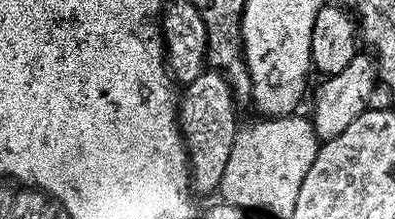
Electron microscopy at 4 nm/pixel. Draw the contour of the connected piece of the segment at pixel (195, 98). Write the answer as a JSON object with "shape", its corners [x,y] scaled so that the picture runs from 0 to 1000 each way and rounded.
{"shape":[[[524,311],[504,347],[504,365],[494,365],[484,388],[466,397],[463,425],[453,447],[453,498],[448,511],[448,553],[458,580],[463,616],[466,680],[476,685],[484,726],[484,845],[501,890],[529,886],[537,877],[557,872],[559,826],[565,822],[565,785],[575,772],[575,731],[585,717],[585,658],[595,658],[595,621],[600,616],[600,580],[605,571],[605,507],[597,484],[597,457],[590,447],[590,402],[580,384],[580,365],[549,315]]]}

